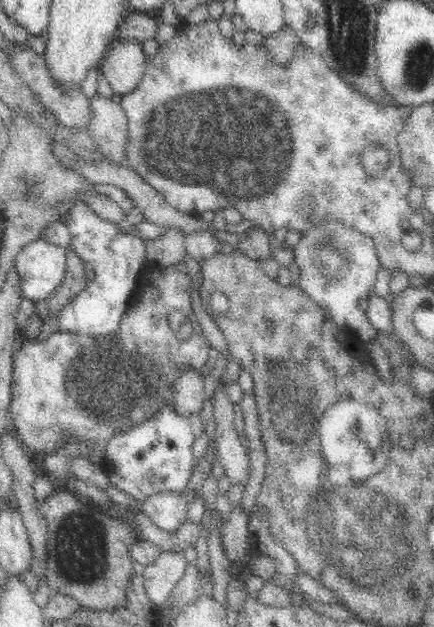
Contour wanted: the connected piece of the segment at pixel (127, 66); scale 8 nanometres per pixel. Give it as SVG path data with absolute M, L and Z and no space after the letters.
M116 39L98 64L114 93L130 94L146 74L144 42L138 39Z

